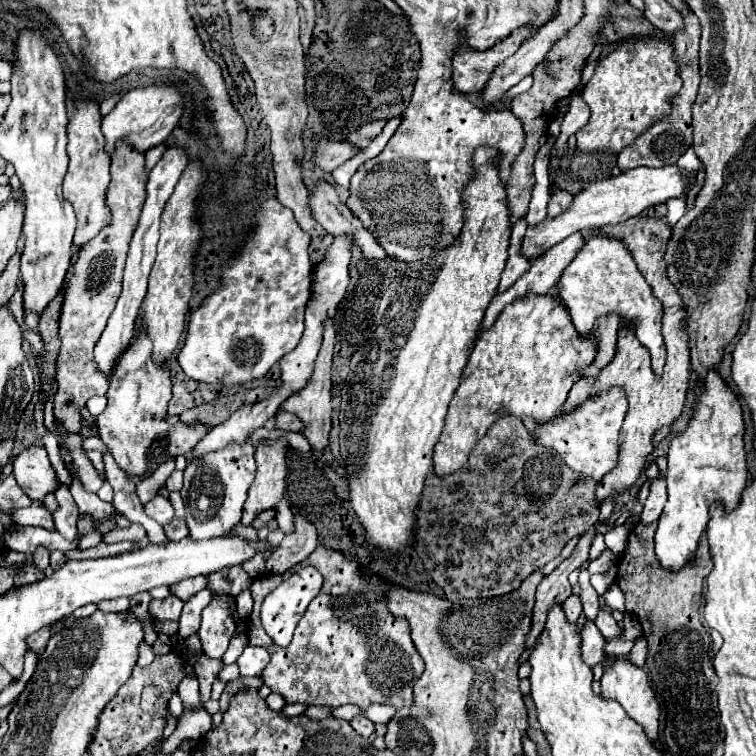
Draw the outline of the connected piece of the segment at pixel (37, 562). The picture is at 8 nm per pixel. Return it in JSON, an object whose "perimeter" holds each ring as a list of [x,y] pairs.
{"perimeter":[[[38,547],[34,553],[32,553],[32,563],[34,563],[34,567],[38,569],[38,571],[46,571],[46,567],[50,565],[50,561],[48,561],[48,557],[50,557],[50,551],[46,549],[46,547]]]}

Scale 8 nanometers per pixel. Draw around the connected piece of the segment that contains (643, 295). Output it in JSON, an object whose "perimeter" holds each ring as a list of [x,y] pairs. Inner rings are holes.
{"perimeter":[[[592,237],[578,251],[574,261],[562,271],[558,283],[558,297],[566,303],[572,323],[578,333],[590,333],[596,327],[600,315],[618,313],[622,323],[636,321],[636,337],[652,355],[652,369],[662,373],[666,361],[666,347],[662,339],[662,301],[654,297],[652,287],[644,281],[644,275],[636,267],[636,261],[624,241],[614,237]]]}

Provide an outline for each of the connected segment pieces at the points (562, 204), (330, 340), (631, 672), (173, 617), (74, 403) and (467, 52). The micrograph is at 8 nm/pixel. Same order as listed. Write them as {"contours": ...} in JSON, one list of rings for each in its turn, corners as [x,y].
{"contours":[[[[550,185],[550,201],[548,201],[548,217],[560,215],[572,203],[572,195],[556,185]]],[[[326,321],[324,339],[322,339],[322,347],[320,347],[320,353],[318,353],[318,359],[316,359],[316,365],[314,365],[312,381],[310,381],[300,393],[296,393],[296,397],[290,397],[290,399],[284,401],[284,405],[280,407],[282,411],[292,411],[292,413],[296,413],[296,415],[302,419],[304,429],[302,429],[300,433],[310,441],[312,449],[314,449],[318,455],[322,455],[322,451],[326,449],[326,445],[328,445],[328,433],[330,433],[330,427],[332,427],[332,419],[330,419],[330,413],[332,413],[332,395],[330,395],[332,379],[330,379],[330,367],[332,367],[334,343],[336,343],[334,325],[332,325],[332,321]]],[[[616,659],[608,669],[604,669],[604,675],[602,675],[602,695],[608,697],[608,699],[614,699],[618,701],[624,711],[628,713],[628,717],[632,717],[636,723],[640,723],[646,731],[646,735],[656,741],[658,737],[658,717],[660,717],[660,705],[656,701],[656,695],[648,683],[648,675],[644,669],[632,665],[630,661],[624,661],[624,659]]],[[[166,597],[166,599],[152,599],[150,601],[150,611],[154,617],[158,619],[170,619],[170,621],[178,621],[180,613],[182,613],[184,603],[178,601],[178,597]]],[[[116,145],[116,153],[112,155],[112,181],[106,193],[106,201],[110,207],[110,223],[98,233],[96,239],[88,241],[72,259],[72,267],[66,275],[66,289],[64,289],[64,307],[60,315],[60,357],[56,361],[58,365],[58,393],[54,399],[54,417],[66,425],[70,433],[76,433],[82,429],[82,409],[86,407],[86,401],[94,395],[106,395],[108,391],[108,379],[100,369],[96,369],[94,361],[94,345],[96,339],[100,339],[100,333],[104,331],[104,325],[116,307],[116,301],[120,297],[122,289],[122,271],[124,271],[124,261],[128,255],[128,243],[132,239],[132,233],[138,225],[138,217],[142,211],[142,205],[146,201],[146,181],[148,181],[148,171],[144,167],[144,153],[132,149],[130,145]]],[[[520,29],[520,31],[514,31],[502,43],[498,43],[486,51],[472,51],[466,47],[460,49],[452,59],[454,87],[464,95],[478,93],[490,79],[490,73],[494,71],[494,67],[500,61],[504,61],[506,57],[514,55],[518,51],[520,43],[532,35],[534,33],[530,33],[528,29]]]]}

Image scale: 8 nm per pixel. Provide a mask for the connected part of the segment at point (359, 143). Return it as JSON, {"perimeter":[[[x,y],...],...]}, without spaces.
{"perimeter":[[[372,121],[372,123],[368,123],[368,125],[364,125],[364,127],[356,129],[356,131],[352,131],[352,133],[346,137],[346,141],[352,143],[354,147],[358,147],[358,149],[364,149],[364,147],[384,129],[384,123],[386,123],[386,121]]]}

